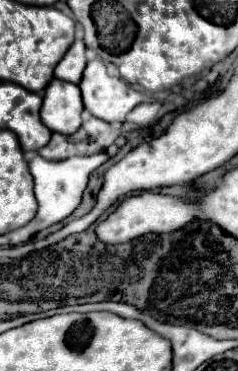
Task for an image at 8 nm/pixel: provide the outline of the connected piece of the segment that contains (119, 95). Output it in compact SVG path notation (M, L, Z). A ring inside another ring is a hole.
M99 57L87 63L79 87L83 93L85 109L91 115L101 117L103 121L109 121L109 123L115 123L115 121L123 123L127 113L135 105L149 101L149 95L139 93L123 79L109 75Z

